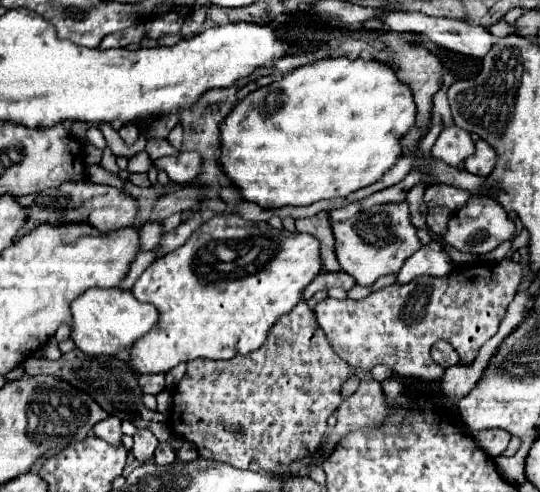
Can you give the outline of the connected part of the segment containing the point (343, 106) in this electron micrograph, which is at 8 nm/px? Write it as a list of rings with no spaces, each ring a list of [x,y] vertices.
[[[324,58],[316,60],[310,64],[304,64],[290,74],[284,74],[278,82],[272,82],[270,86],[258,88],[256,92],[248,94],[244,100],[236,104],[236,108],[228,114],[228,118],[220,124],[222,132],[222,144],[224,144],[224,158],[222,168],[224,174],[240,188],[242,196],[246,200],[252,200],[260,206],[308,206],[318,200],[326,198],[336,198],[336,196],[348,196],[360,188],[366,188],[374,182],[378,182],[402,156],[402,136],[414,126],[416,122],[416,106],[414,106],[414,96],[410,94],[410,86],[404,82],[398,82],[398,74],[394,74],[394,68],[390,64],[378,62],[378,60],[362,60],[362,58]]]

